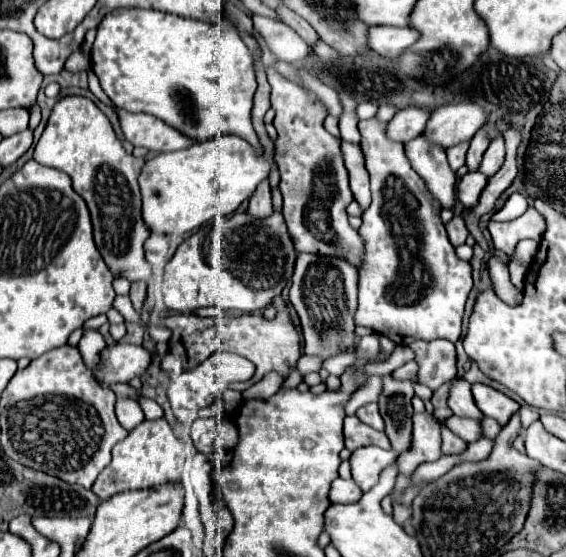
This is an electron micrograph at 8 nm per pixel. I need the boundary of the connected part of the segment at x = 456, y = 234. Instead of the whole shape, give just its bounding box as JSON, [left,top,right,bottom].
[446,217,470,247]

